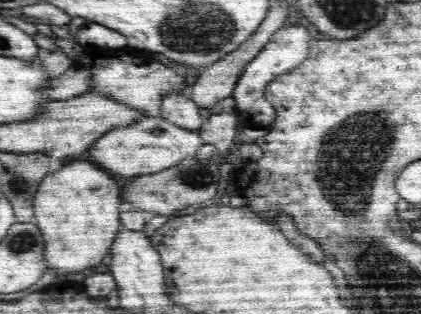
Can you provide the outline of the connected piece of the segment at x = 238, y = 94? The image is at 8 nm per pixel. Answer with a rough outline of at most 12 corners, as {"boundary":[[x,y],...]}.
{"boundary":[[304,25],[281,27],[237,79],[234,115],[269,128],[265,87],[298,67],[312,40]]}

